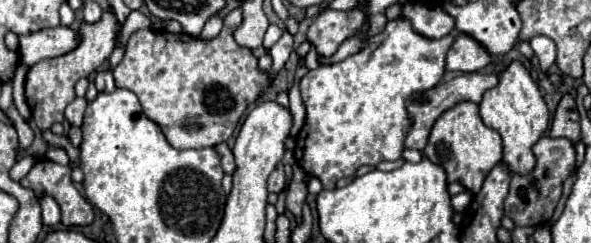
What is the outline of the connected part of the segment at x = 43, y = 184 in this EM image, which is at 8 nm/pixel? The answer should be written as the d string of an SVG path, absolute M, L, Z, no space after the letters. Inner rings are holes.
M38 160L20 184L26 188L30 186L36 196L50 194L60 204L64 226L84 226L94 220L94 212L86 198L76 190L70 172L70 166L60 166L52 160Z

